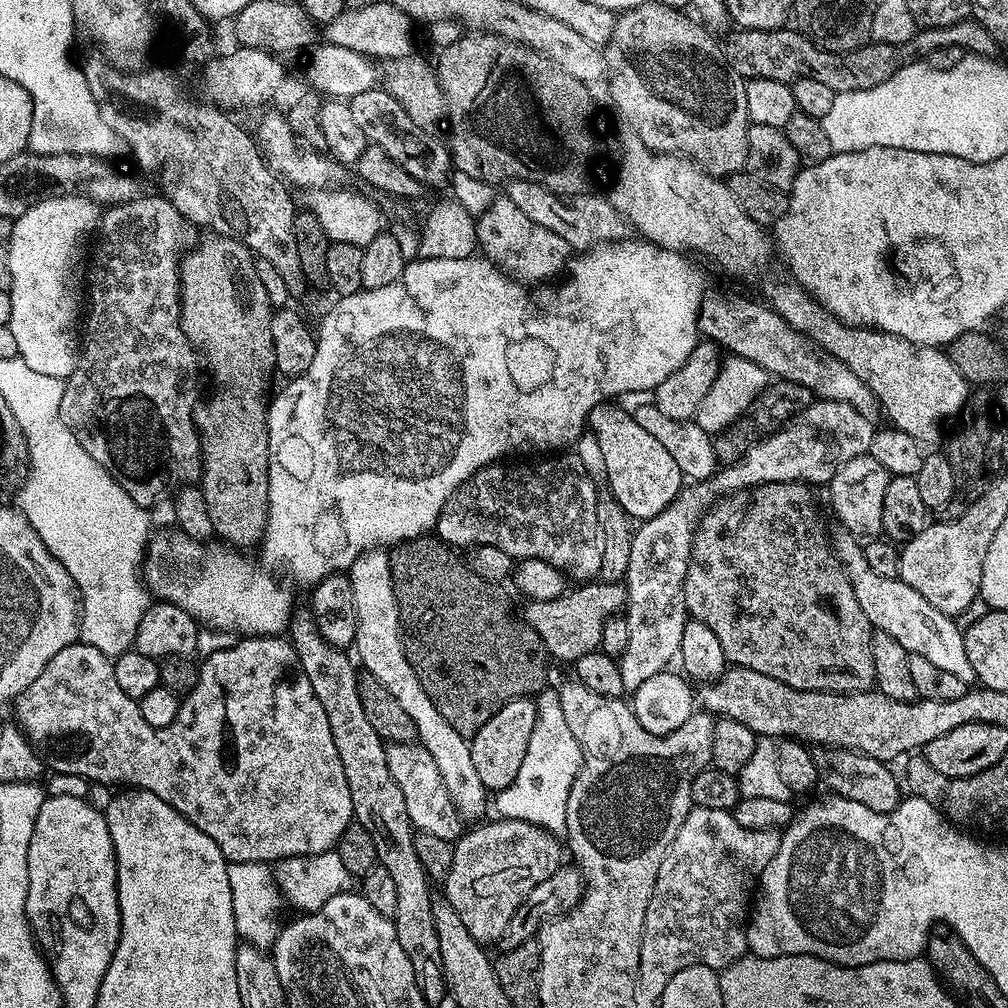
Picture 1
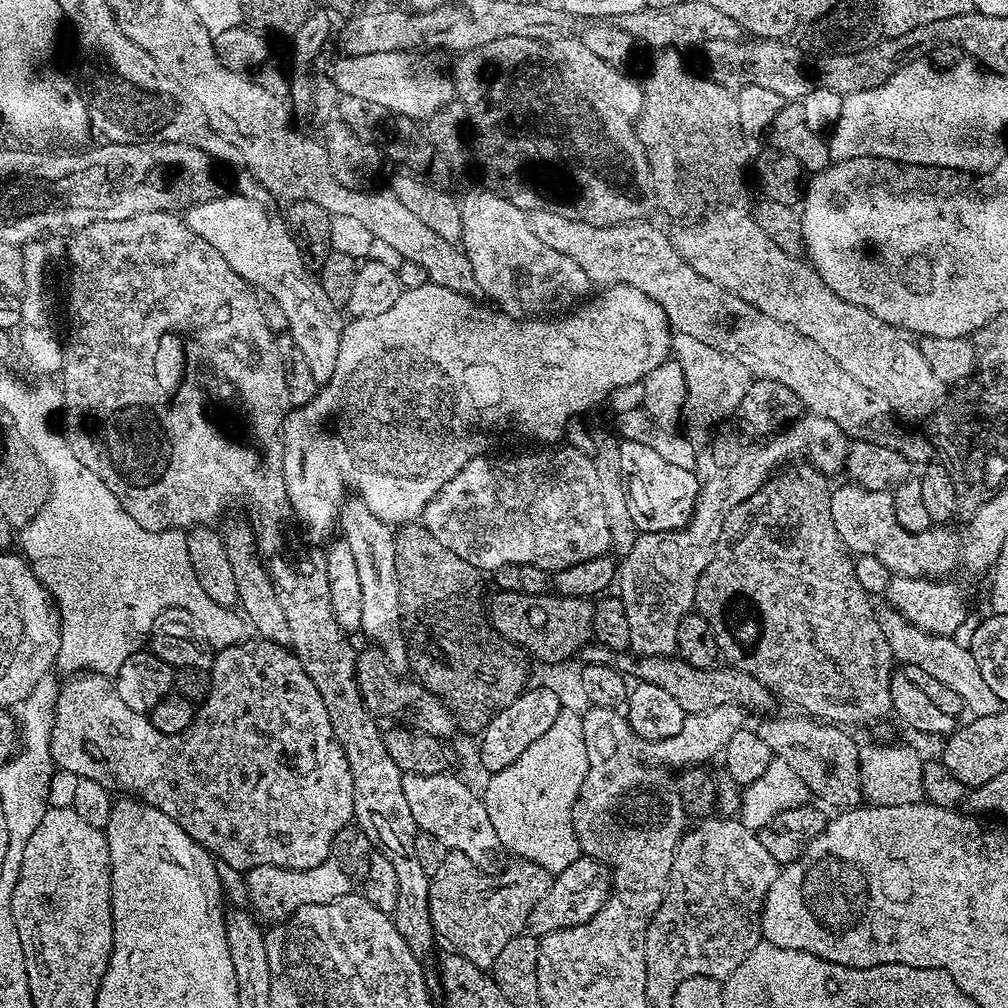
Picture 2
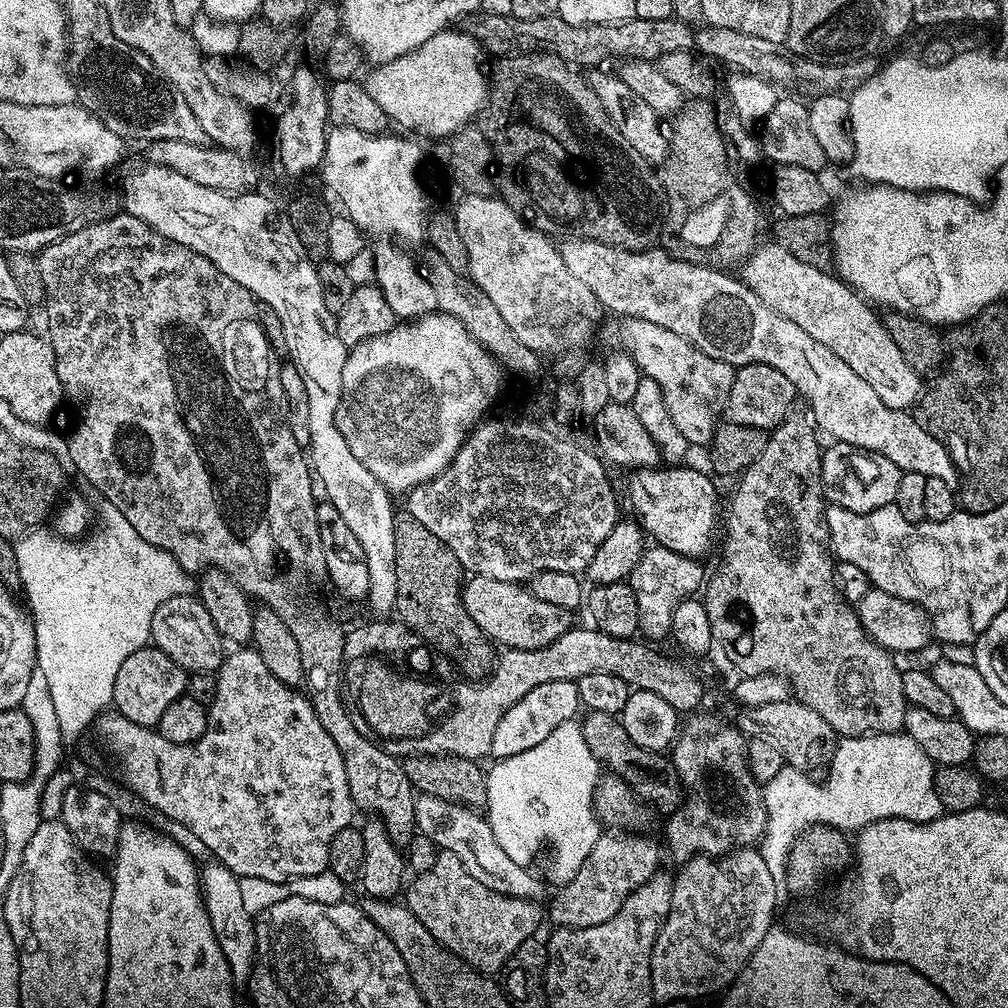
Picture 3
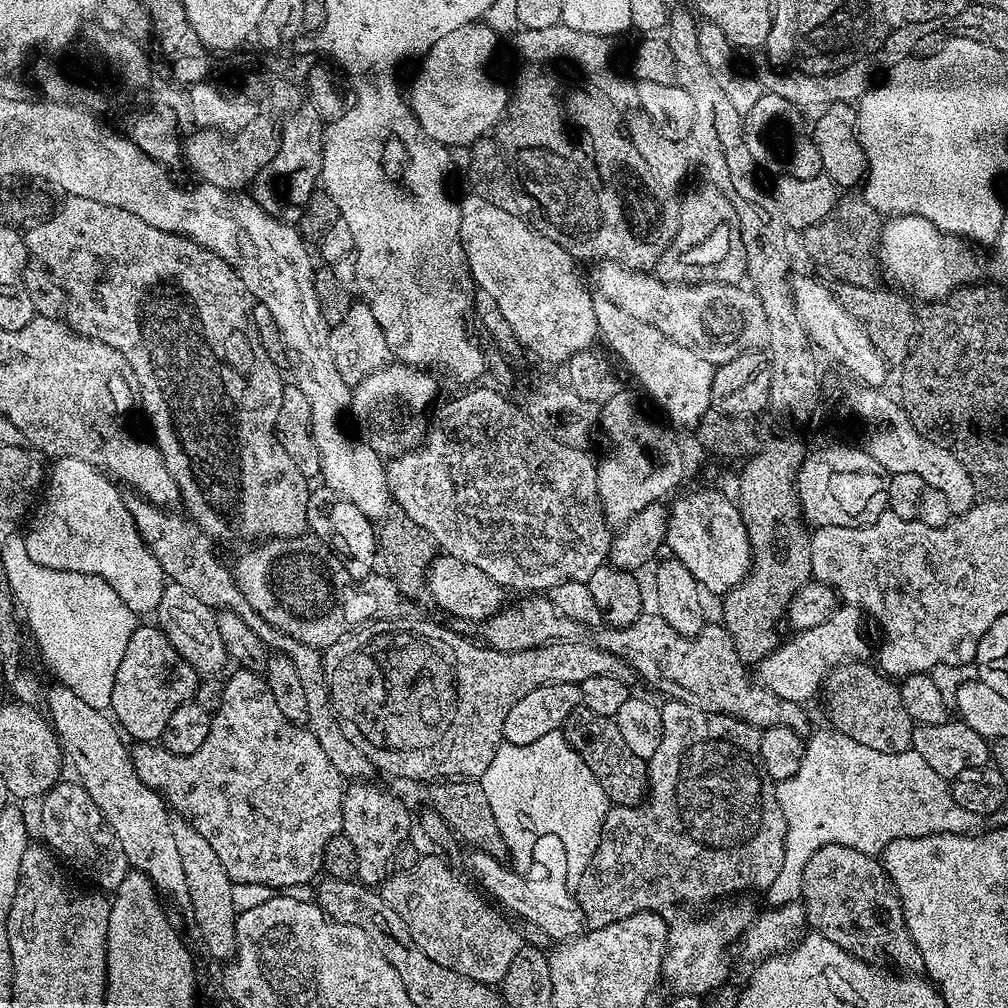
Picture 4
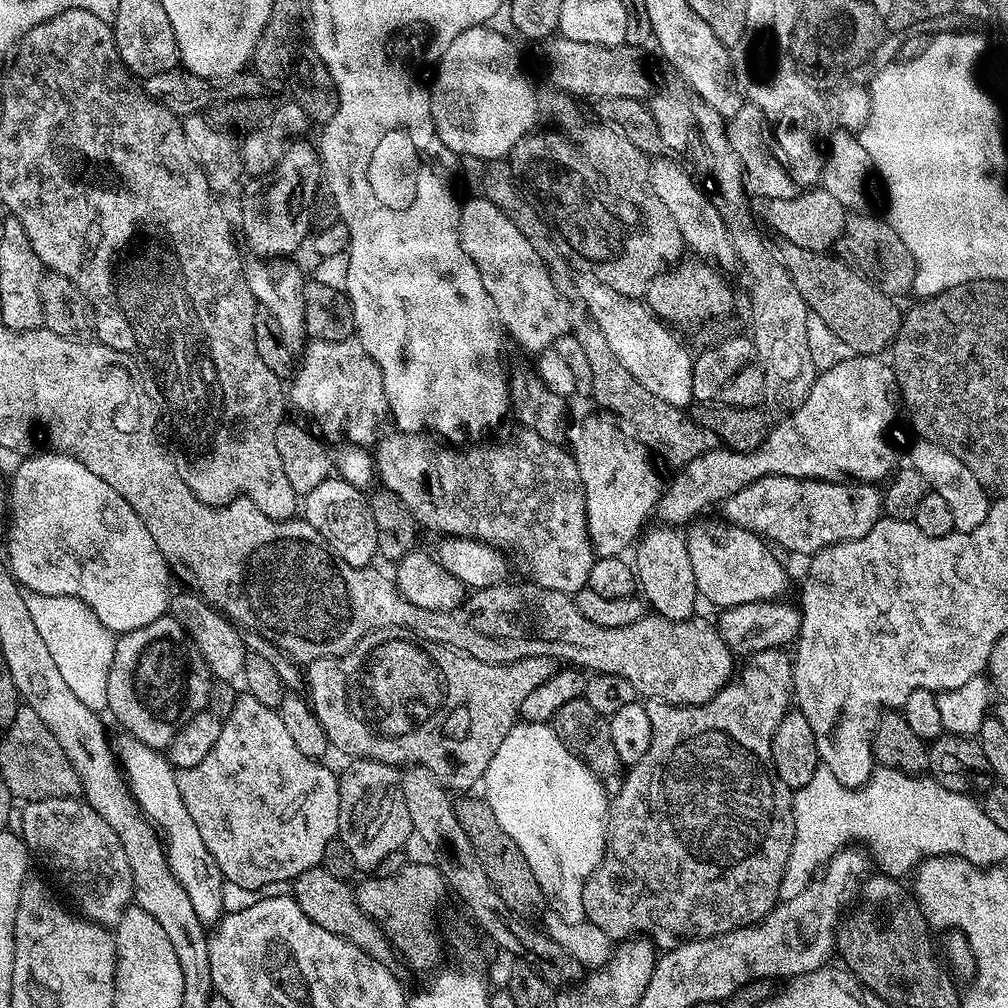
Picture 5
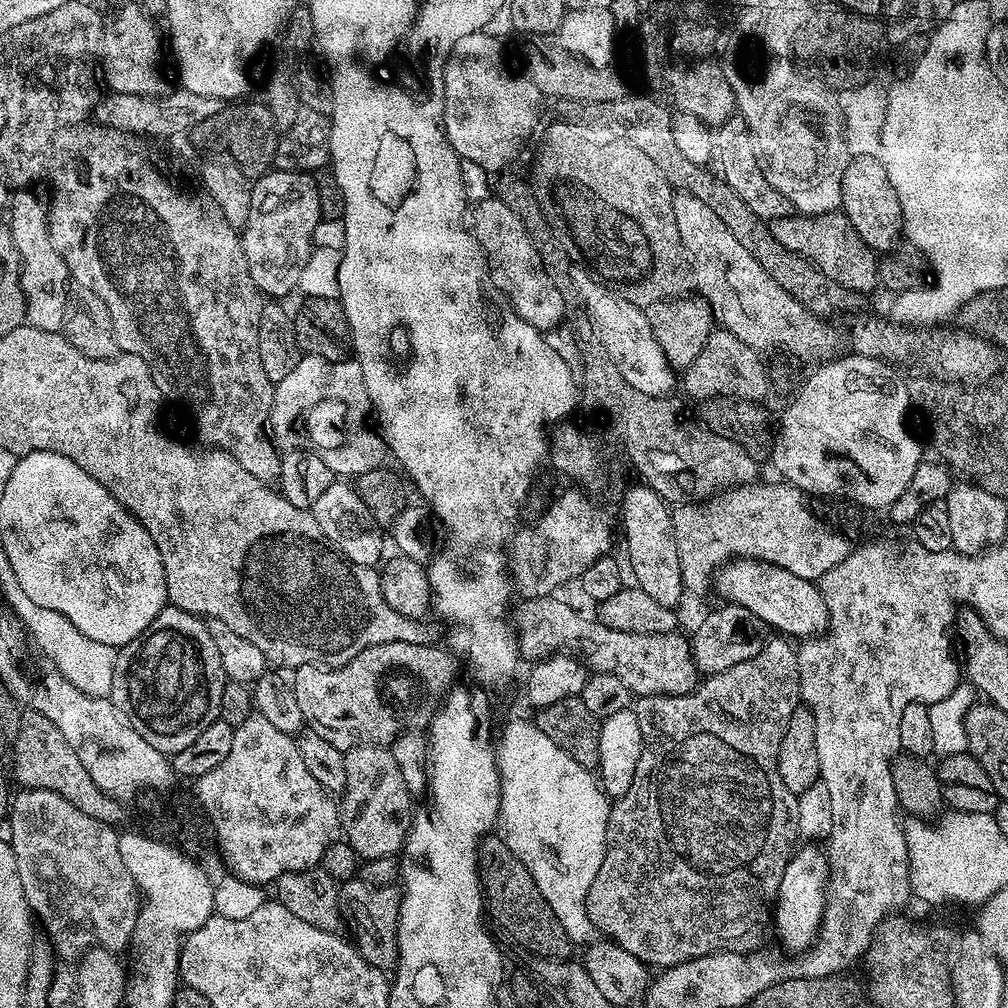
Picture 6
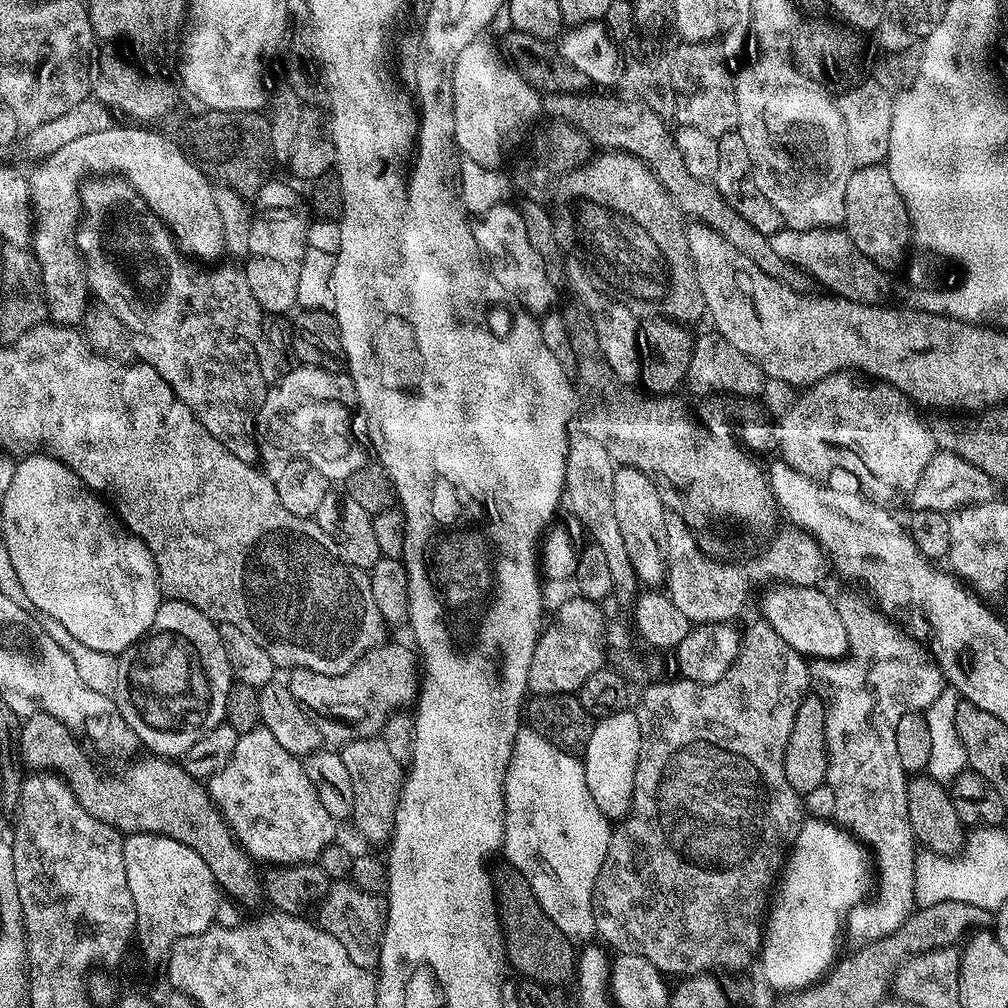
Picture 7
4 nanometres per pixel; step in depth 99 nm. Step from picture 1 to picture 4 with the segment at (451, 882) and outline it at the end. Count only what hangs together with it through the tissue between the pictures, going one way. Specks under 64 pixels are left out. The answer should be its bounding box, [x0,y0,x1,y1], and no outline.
[378,855,522,986]

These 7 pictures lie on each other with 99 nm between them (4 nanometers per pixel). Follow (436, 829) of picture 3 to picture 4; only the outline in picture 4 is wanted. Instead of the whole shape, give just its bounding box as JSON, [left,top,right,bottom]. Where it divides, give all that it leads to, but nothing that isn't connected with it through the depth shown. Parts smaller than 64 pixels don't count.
[467,850,585,942]

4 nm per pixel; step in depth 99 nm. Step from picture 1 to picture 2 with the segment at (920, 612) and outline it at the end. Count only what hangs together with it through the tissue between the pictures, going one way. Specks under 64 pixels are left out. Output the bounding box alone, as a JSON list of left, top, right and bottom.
[878,606,1002,717]

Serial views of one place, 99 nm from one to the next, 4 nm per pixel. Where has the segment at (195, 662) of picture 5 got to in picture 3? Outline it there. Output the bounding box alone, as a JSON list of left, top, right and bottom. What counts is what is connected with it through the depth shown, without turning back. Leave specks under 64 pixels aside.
[112,646,189,728]

